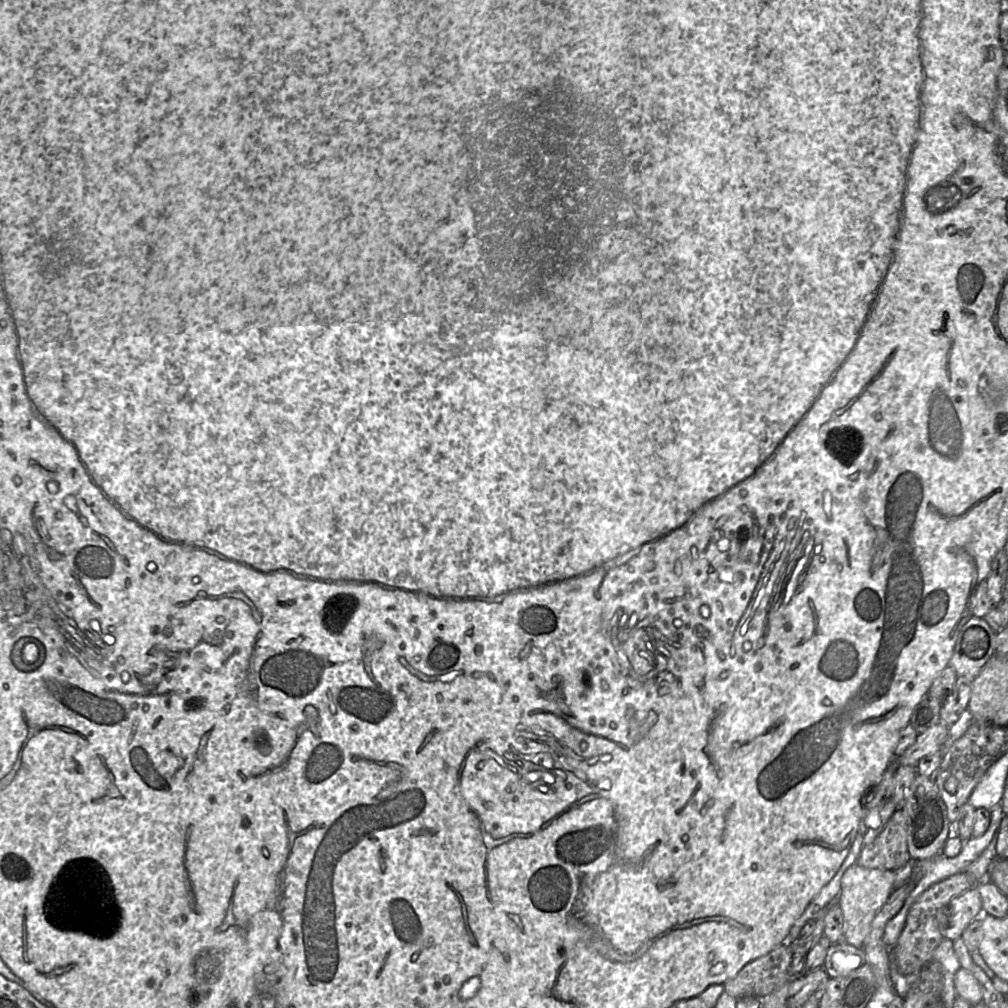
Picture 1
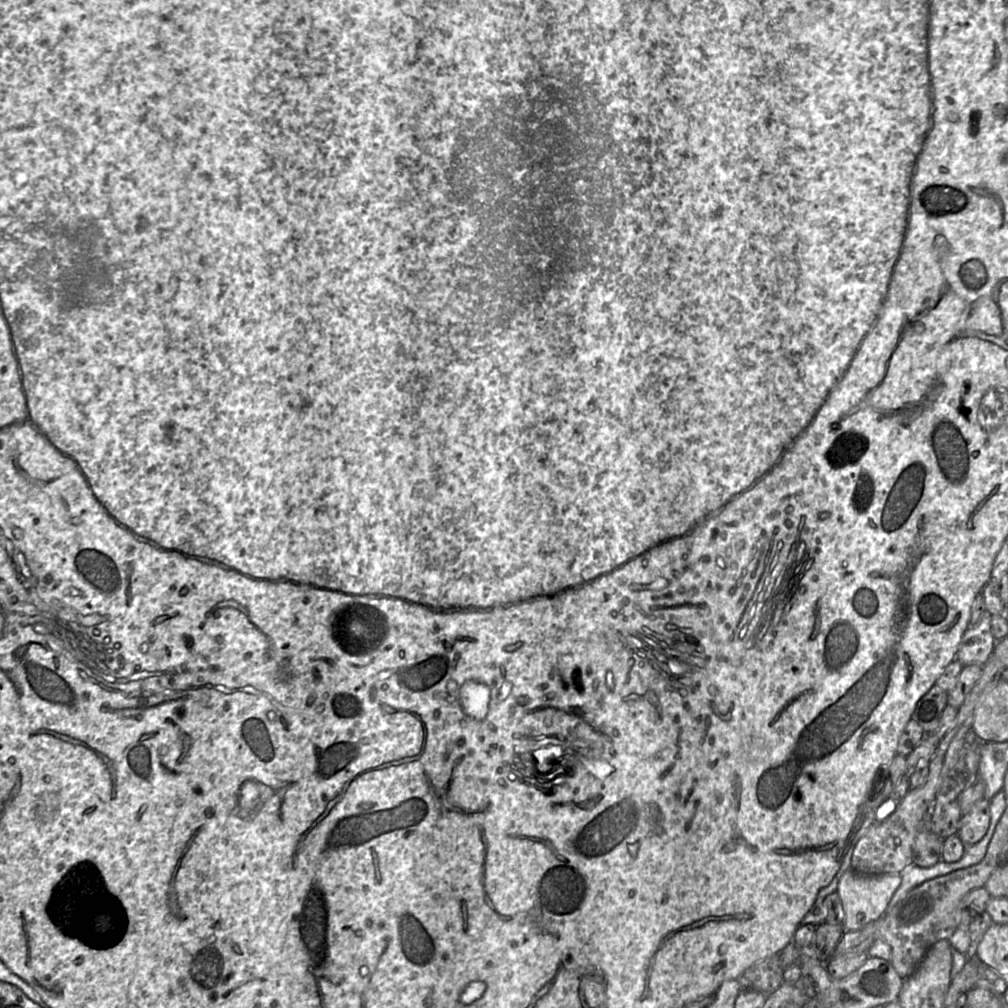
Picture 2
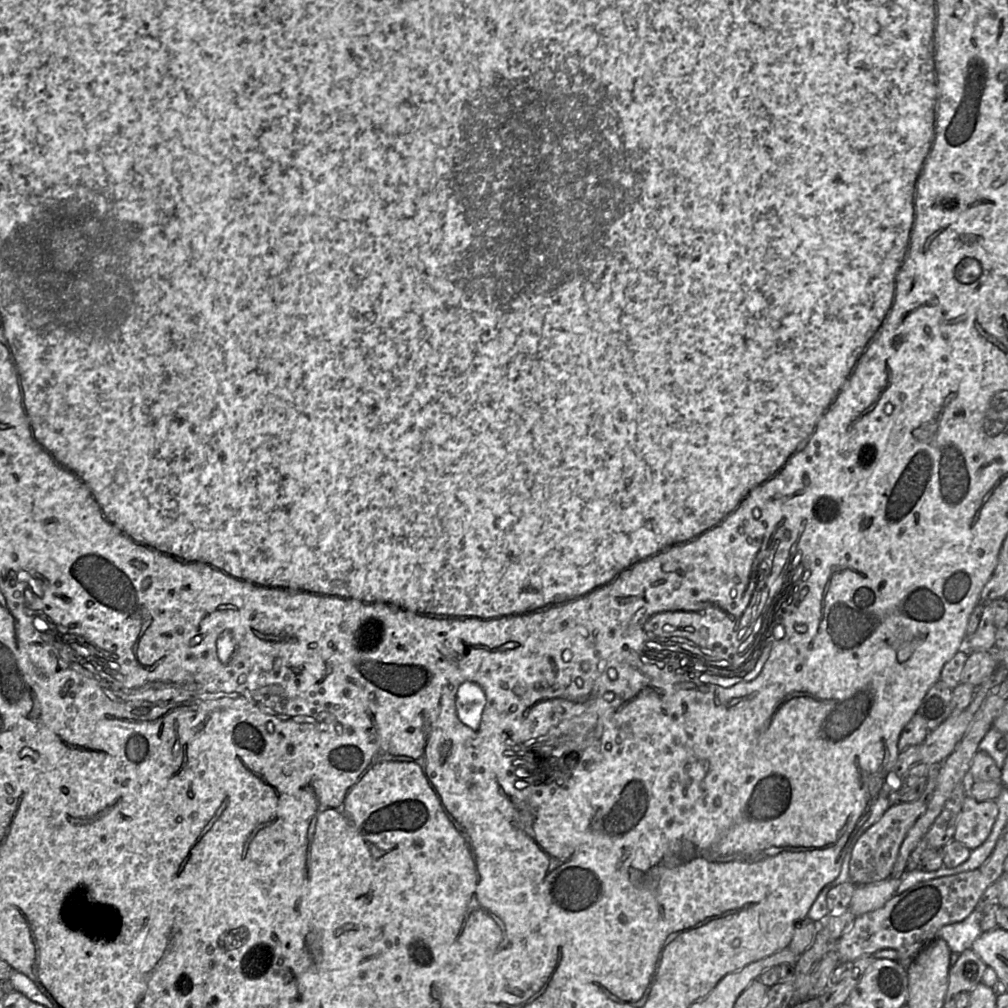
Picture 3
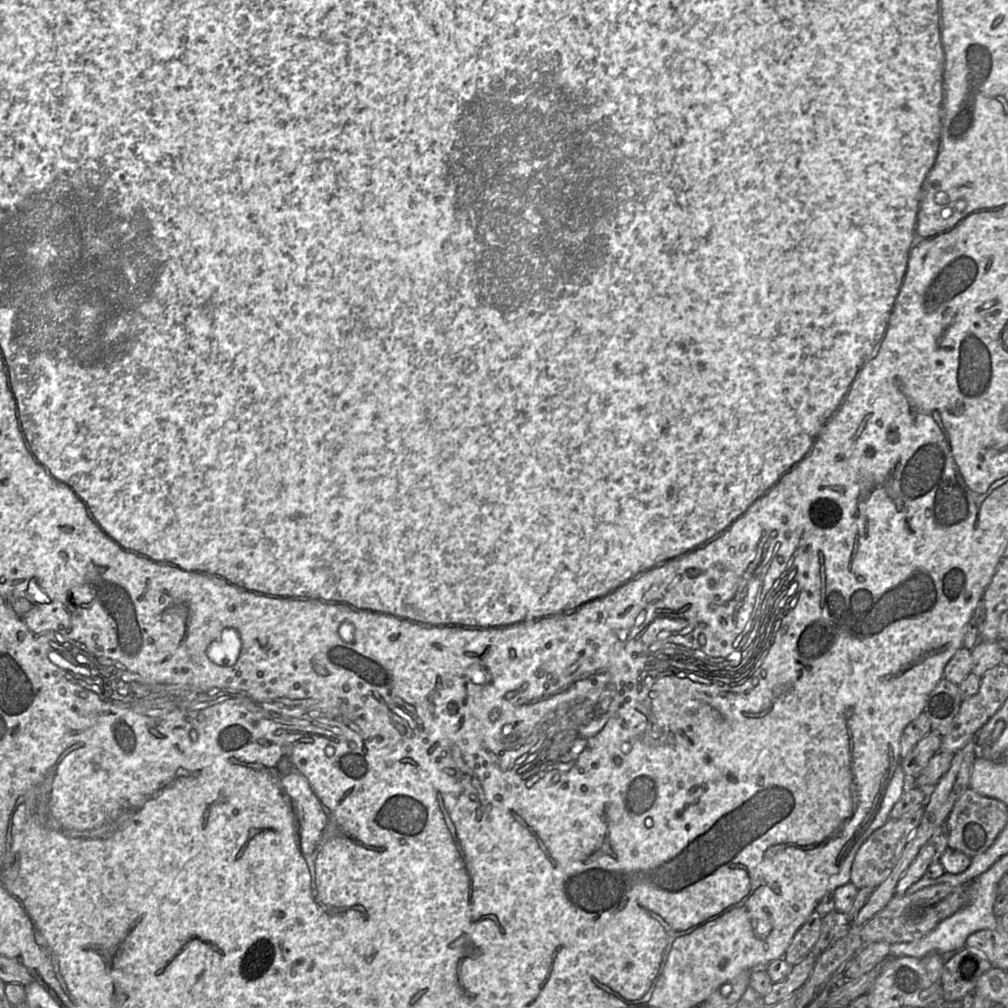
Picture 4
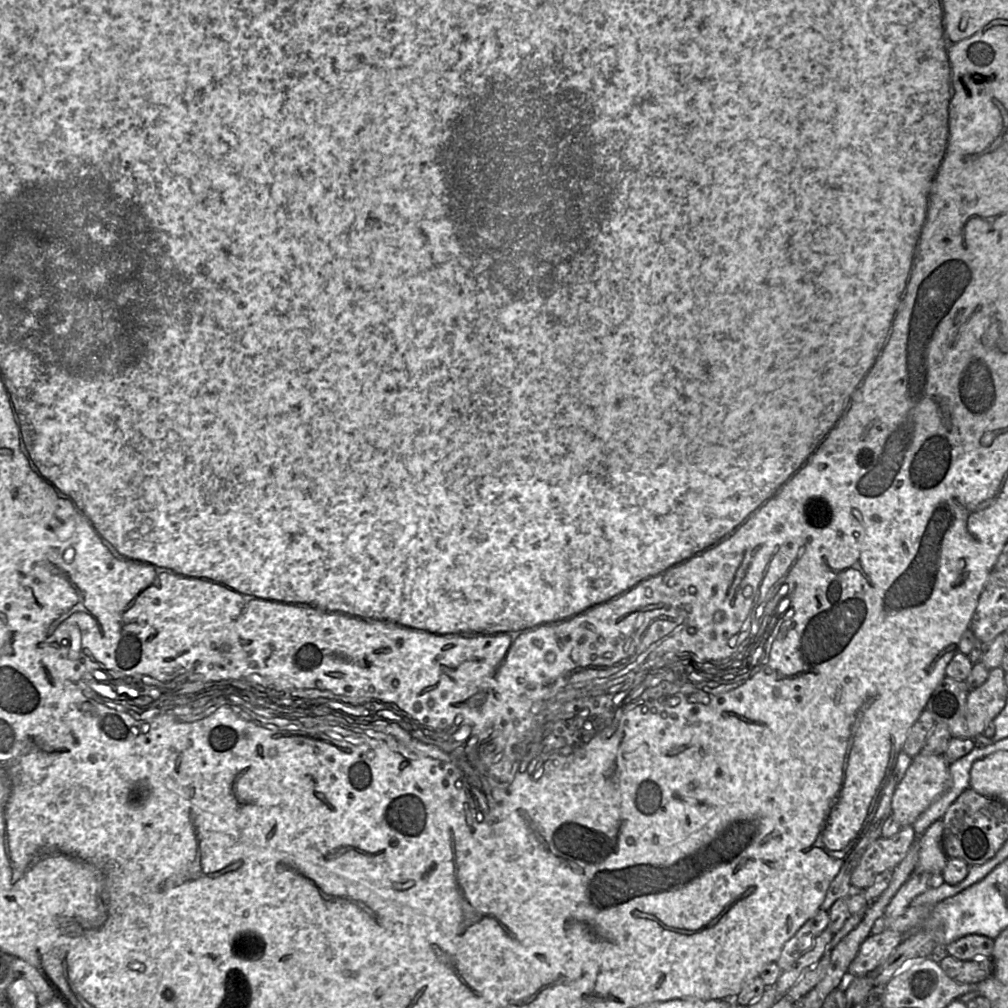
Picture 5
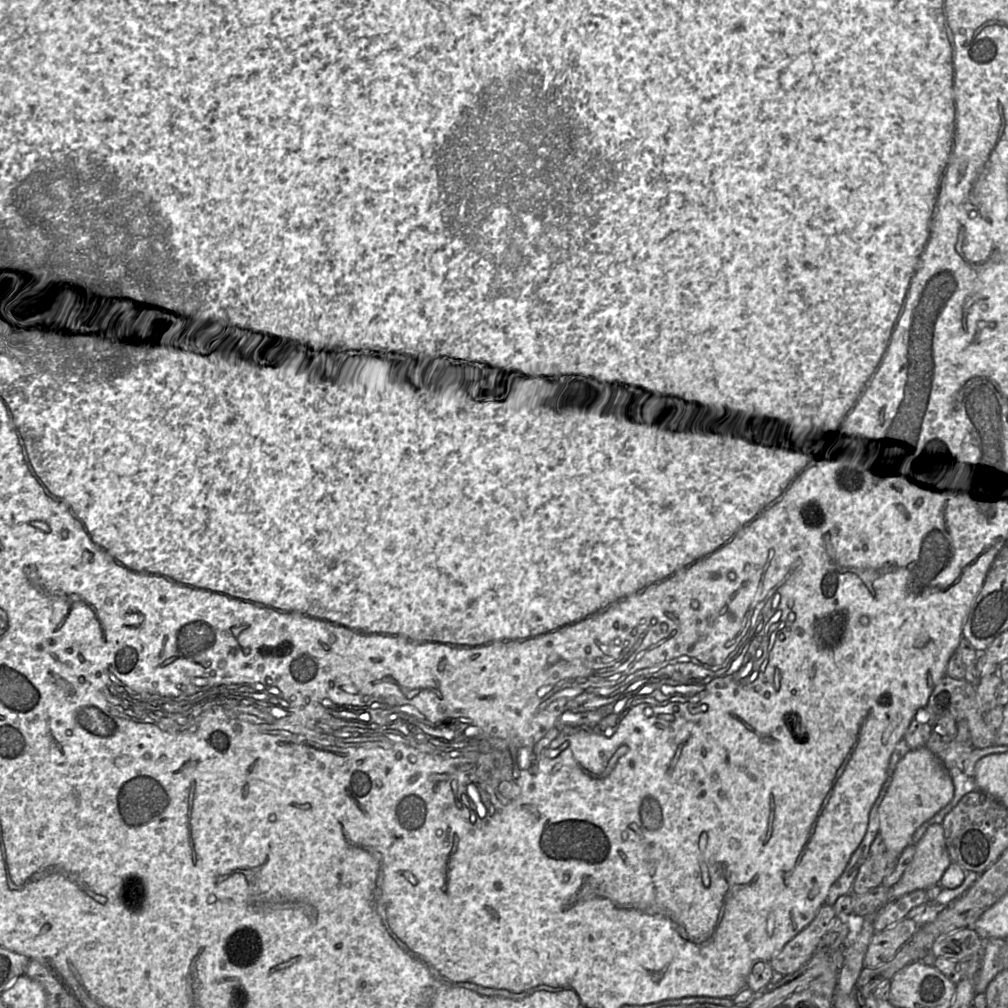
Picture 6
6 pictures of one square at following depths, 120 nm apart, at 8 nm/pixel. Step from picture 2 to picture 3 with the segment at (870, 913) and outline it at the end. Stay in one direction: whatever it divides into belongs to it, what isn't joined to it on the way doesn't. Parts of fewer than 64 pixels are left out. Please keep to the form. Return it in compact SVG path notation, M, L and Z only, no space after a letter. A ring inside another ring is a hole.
M892 877L871 884L855 885L848 909L856 917L877 910L896 893L899 885L900 878Z

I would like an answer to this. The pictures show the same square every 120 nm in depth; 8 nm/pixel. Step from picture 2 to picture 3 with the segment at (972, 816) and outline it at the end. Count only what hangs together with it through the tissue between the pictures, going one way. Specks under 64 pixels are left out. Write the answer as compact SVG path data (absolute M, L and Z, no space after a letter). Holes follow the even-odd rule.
M967 795L957 819L953 839L969 850L976 849L990 835L998 812L995 801L977 801L971 795Z

